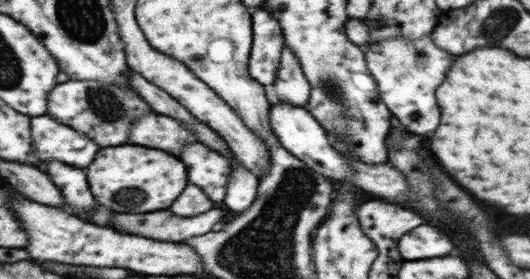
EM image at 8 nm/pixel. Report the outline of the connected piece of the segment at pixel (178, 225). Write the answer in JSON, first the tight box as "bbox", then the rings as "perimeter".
{"bbox":[114,207,224,242],"perimeter":[[[212,207],[204,214],[192,218],[180,218],[170,210],[158,210],[150,214],[114,214],[114,226],[128,234],[140,234],[144,238],[166,238],[162,242],[180,242],[184,238],[210,232],[224,218],[221,209]]]}

